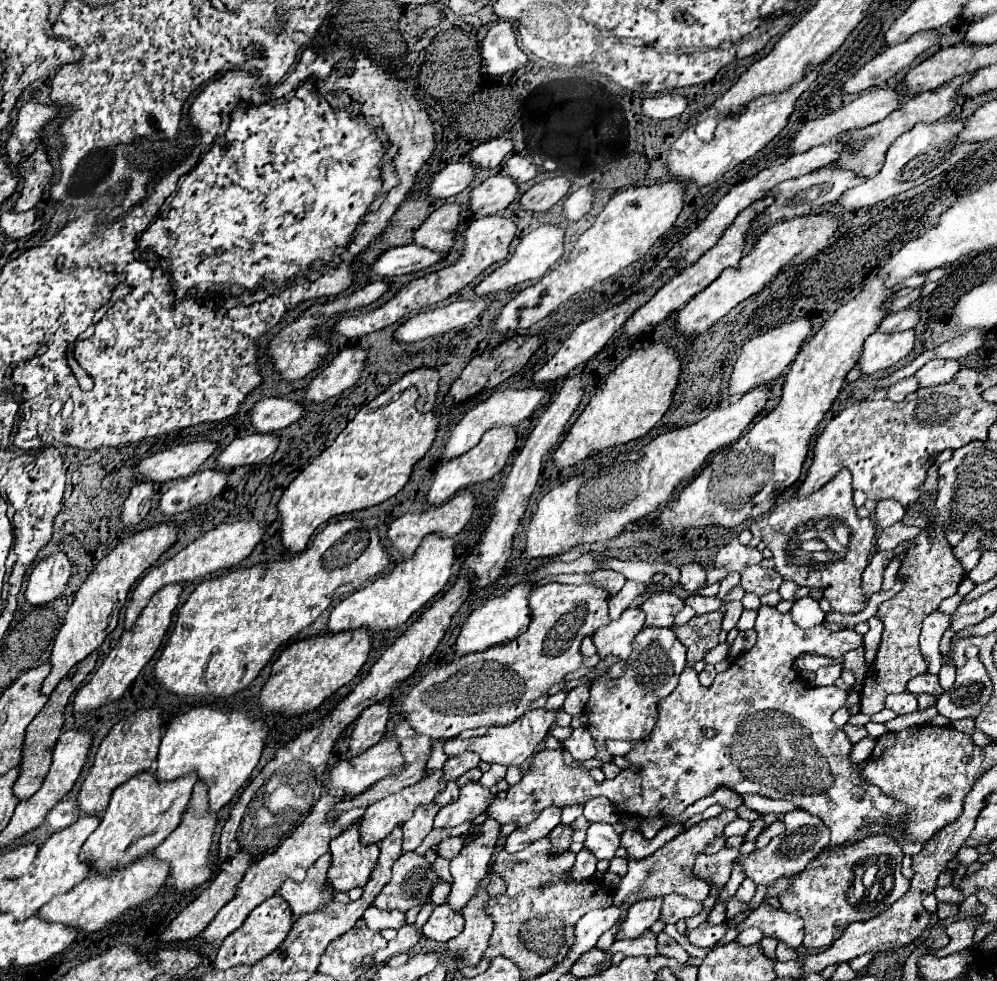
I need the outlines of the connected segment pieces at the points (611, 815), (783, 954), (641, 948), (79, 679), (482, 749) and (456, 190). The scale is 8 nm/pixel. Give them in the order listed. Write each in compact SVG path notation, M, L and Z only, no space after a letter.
M596 796L594 800L588 800L586 806L584 806L584 816L590 820L590 822L604 822L604 824L612 824L616 833L621 836L624 828L621 824L618 824L620 820L619 812L616 812L614 804L610 804L610 800L602 798L602 796Z
M778 944L776 948L776 958L778 960L796 960L798 956L806 956L806 950L798 948L798 950L792 950L792 948L786 948L786 944Z
M652 930L644 932L644 936L638 938L630 938L630 940L614 940L614 944L606 950L608 954L616 954L622 952L624 956L646 956L646 958L654 958L656 952L656 934Z
M92 652L90 656L86 656L86 660L82 660L80 664L76 664L68 676L58 684L58 688L50 694L50 700L46 702L46 706L42 708L42 712L32 720L30 728L26 730L26 740L24 740L24 756L22 756L22 764L20 764L20 778L16 780L14 784L14 794L18 800L26 800L30 798L34 792L40 790L48 770L50 770L50 764L52 764L52 752L54 752L54 746L60 738L60 730L64 726L64 708L70 700L70 696L82 686L82 682L86 680L86 676L94 670L96 666L96 660L98 660L98 652Z
M538 708L538 710L532 710L532 712L524 714L524 716L520 716L512 724L506 724L506 726L490 726L488 732L482 738L470 738L470 740L454 738L454 740L446 740L444 752L446 752L446 756L456 756L456 752L466 752L468 750L468 752L476 752L480 756L480 760L484 760L488 764L520 766L524 760L528 760L538 750L540 742L550 732L550 728L554 724L554 718L556 718L556 712Z
M456 162L448 164L440 174L436 174L430 182L430 196L434 198L450 198L466 190L474 182L474 164Z

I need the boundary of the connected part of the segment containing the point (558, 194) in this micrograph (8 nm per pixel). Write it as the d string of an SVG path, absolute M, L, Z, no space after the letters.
M556 176L556 178L546 178L532 186L522 198L520 204L526 210L534 212L544 212L550 210L560 198L564 198L570 190L570 180L566 176Z

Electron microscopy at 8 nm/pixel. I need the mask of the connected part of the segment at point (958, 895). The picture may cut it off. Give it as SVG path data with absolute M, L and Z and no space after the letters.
M948 885L950 887L939 887L934 891L934 895L938 897L940 901L947 902L956 902L957 905L960 905L964 896L960 890L957 888L951 887L952 885Z

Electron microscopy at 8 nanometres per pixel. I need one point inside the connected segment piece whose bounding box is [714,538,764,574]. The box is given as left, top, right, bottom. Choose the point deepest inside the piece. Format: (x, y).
(734, 557)

